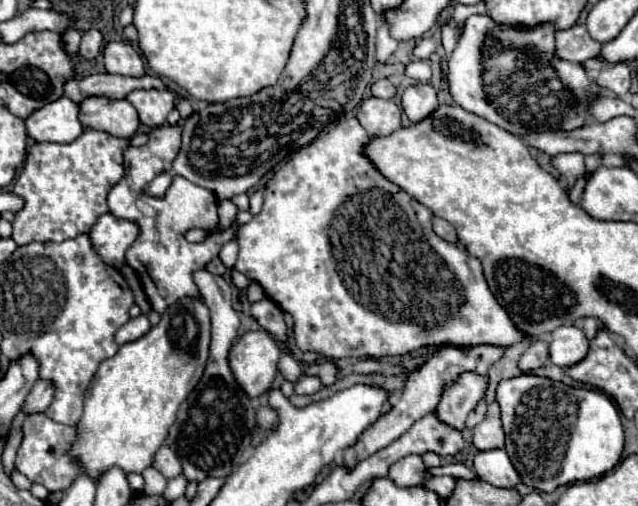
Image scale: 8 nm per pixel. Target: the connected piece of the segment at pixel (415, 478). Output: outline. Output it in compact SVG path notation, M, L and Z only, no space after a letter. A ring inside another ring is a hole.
M407 455L389 467L389 479L397 487L421 485L425 479L425 465L419 455Z

